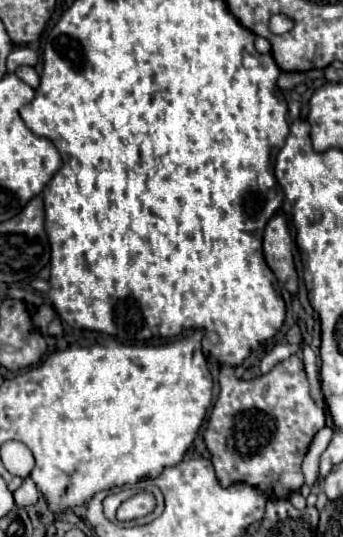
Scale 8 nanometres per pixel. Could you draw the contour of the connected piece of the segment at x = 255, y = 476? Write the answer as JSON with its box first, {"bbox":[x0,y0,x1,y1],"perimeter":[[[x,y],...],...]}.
{"bbox":[203,356,327,498],"perimeter":[[[291,356],[279,362],[269,374],[259,376],[255,380],[239,379],[235,376],[234,367],[222,366],[218,379],[221,392],[211,410],[203,438],[213,456],[211,460],[221,484],[229,486],[233,482],[247,482],[263,490],[263,494],[267,494],[269,498],[285,498],[285,494],[299,490],[303,484],[301,462],[307,454],[313,436],[325,426],[327,420],[325,406],[317,404],[311,398],[311,388],[303,360],[299,356]]]}

